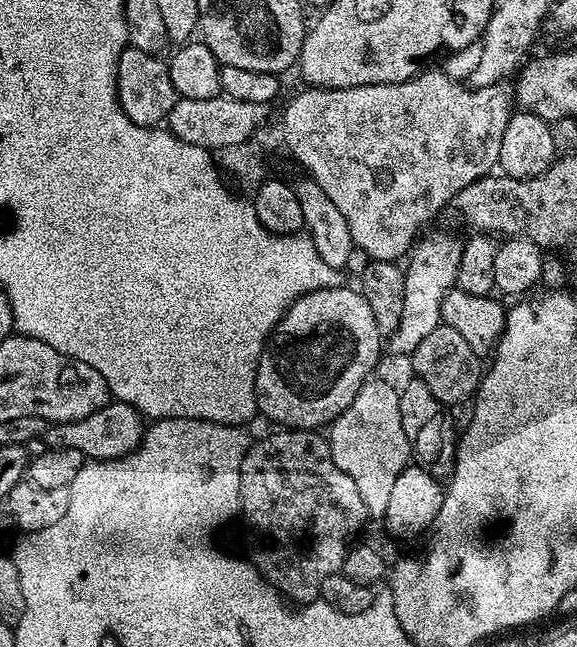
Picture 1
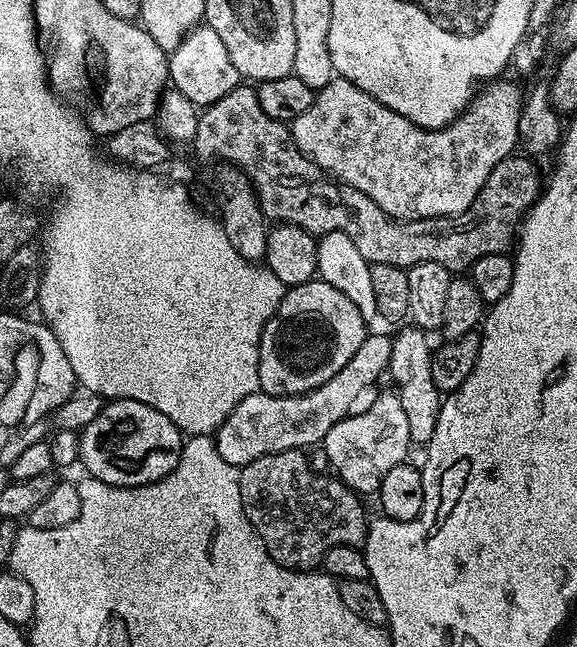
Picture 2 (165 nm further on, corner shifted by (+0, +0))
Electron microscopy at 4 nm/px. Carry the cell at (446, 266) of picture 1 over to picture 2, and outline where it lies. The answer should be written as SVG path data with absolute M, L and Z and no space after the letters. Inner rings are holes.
M369 333L354 352L354 357L322 386L296 396L266 395L258 390L242 398L242 402L230 410L226 422L222 422L222 426L214 433L218 454L222 454L226 462L243 466L266 454L290 449L299 451L306 446L312 448L323 443L326 434L338 422L366 412L370 402L367 389L385 375L391 350L391 337L388 334Z

